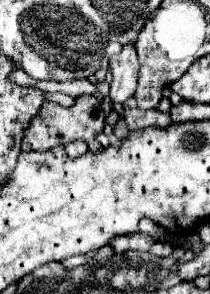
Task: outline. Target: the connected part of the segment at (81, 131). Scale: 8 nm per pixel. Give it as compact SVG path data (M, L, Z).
M82 96L76 100L76 104L72 108L62 108L54 102L44 102L40 114L36 118L32 118L32 124L28 126L26 134L24 134L24 140L22 140L22 150L24 152L30 152L30 150L50 150L54 146L64 146L68 142L74 142L74 140L84 140L88 142L90 150L96 152L100 150L102 146L94 140L96 134L100 134L104 130L104 110L98 102L98 98L94 96Z

